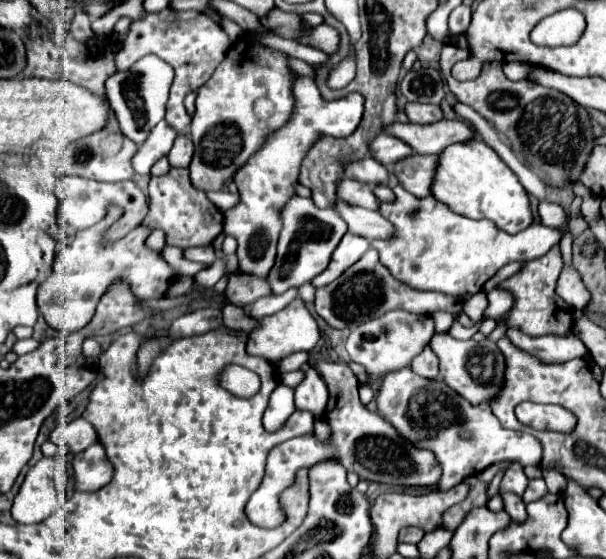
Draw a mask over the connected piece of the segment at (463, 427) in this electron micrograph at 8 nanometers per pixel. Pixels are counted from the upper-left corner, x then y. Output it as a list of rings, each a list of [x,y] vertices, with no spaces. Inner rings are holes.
[[[410,368],[392,372],[384,378],[378,390],[376,406],[380,416],[388,420],[404,440],[412,442],[416,448],[426,448],[436,456],[442,470],[440,482],[436,484],[438,490],[448,490],[460,484],[462,478],[480,474],[484,468],[504,460],[518,462],[520,466],[540,464],[542,446],[538,438],[526,432],[502,428],[488,402],[472,406],[466,398],[460,398],[460,394],[448,388],[442,378],[426,380]],[[464,432],[468,432],[468,438],[462,438]]]

